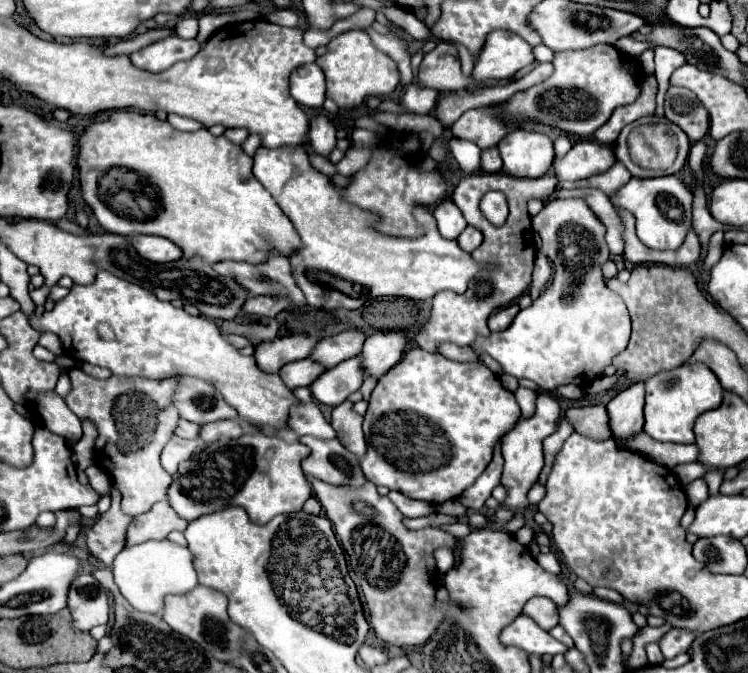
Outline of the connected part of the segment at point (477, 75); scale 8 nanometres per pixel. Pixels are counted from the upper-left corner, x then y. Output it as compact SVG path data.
M494 30L476 58L472 84L466 90L480 88L486 80L508 80L518 70L534 64L532 46L508 30Z

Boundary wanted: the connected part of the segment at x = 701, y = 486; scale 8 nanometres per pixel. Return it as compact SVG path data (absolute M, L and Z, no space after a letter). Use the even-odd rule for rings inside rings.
M694 480L690 482L686 488L684 488L686 496L688 496L688 502L690 506L698 506L700 502L709 498L709 490L707 484L704 484L704 480Z

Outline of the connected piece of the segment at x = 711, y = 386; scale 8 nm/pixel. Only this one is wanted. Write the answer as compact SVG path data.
M682 364L674 370L660 372L646 380L646 406L644 406L644 432L650 434L654 440L660 442L678 442L678 444L692 444L694 432L692 426L696 418L706 412L714 410L722 404L722 384L706 368L706 364Z

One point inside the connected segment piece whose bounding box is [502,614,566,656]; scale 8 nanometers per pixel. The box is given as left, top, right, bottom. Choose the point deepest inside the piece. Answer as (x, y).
(524, 633)

